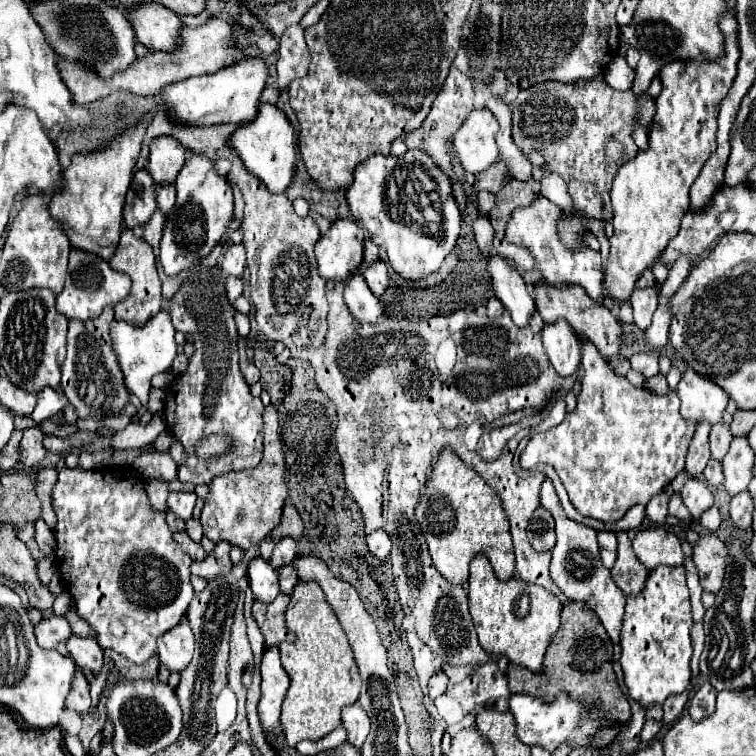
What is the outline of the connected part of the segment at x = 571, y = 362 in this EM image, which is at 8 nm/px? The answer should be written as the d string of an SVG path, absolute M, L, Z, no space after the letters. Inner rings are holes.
M552 322L542 328L542 340L546 354L550 358L550 364L560 376L570 376L580 364L580 340L566 326L566 322Z

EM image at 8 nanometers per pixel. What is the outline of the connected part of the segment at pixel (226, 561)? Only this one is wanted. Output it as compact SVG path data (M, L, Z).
M218 542L214 544L214 550L206 554L202 562L192 562L192 574L200 578L214 578L214 576L224 576L230 572L232 562L230 562L230 544L228 542Z

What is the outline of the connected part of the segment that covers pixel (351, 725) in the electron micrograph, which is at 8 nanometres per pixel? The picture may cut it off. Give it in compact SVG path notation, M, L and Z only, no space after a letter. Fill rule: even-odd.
M354 702L342 710L342 724L348 730L348 742L354 744L356 748L362 748L362 744L370 732L370 718L358 702Z

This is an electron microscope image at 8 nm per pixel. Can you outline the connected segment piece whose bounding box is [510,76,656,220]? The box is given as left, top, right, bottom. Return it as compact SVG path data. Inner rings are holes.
M600 76L600 78L590 78L586 82L572 82L572 84L540 82L538 86L520 90L520 94L510 104L510 108L512 108L512 140L522 150L522 154L528 156L532 150L538 150L546 158L546 166L550 168L550 172L560 174L564 182L568 184L568 194L574 206L590 218L608 220L610 218L610 188L612 188L612 180L614 180L618 164L616 162L610 164L608 158L604 156L604 140L614 136L624 146L624 158L634 158L638 152L638 146L630 138L632 124L640 122L642 126L648 126L652 122L654 112L656 112L654 100L648 98L646 94L640 100L636 100L632 90L618 92L604 82L604 76Z

